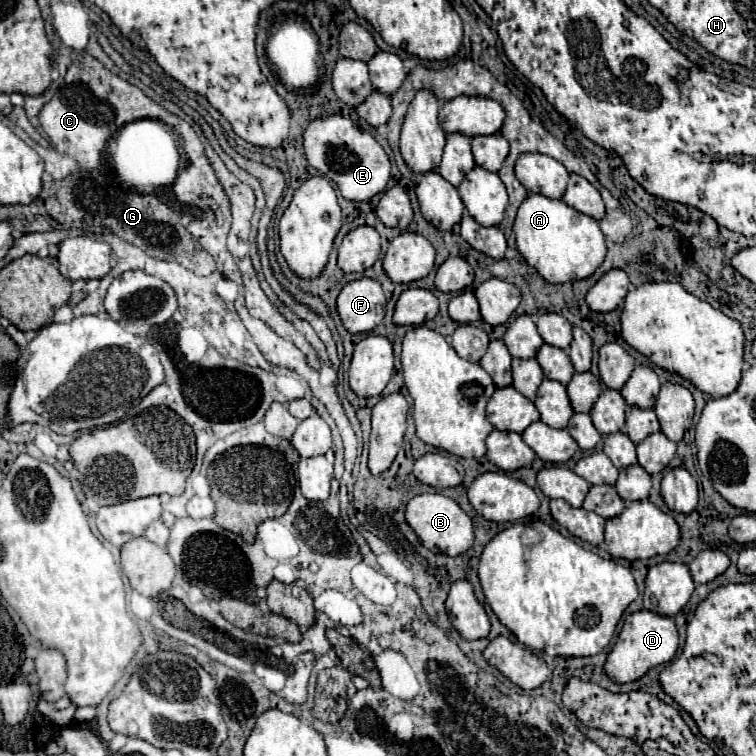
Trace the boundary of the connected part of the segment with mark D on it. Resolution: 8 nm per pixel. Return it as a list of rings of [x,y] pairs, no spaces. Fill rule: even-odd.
[[[646,609],[636,611],[632,615],[628,615],[622,625],[618,641],[606,659],[606,673],[616,683],[634,681],[634,679],[642,677],[648,669],[668,663],[674,657],[676,649],[678,649],[678,629],[676,629],[676,623],[672,617],[658,615],[658,613],[652,613]]]

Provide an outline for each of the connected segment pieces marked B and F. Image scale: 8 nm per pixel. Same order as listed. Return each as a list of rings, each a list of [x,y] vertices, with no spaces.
[[[442,493],[416,495],[406,507],[406,519],[428,549],[438,549],[450,557],[466,553],[474,543],[472,519],[466,515],[466,511],[462,511],[462,507],[454,499]]]
[[[362,277],[342,287],[338,295],[338,315],[350,333],[372,331],[386,313],[386,295],[380,281]]]

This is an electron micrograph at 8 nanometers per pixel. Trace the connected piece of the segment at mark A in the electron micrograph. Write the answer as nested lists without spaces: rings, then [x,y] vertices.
[[[530,193],[518,207],[514,221],[516,247],[530,267],[534,267],[548,283],[566,283],[590,277],[606,257],[606,239],[594,217],[588,217],[562,199],[550,199]]]

